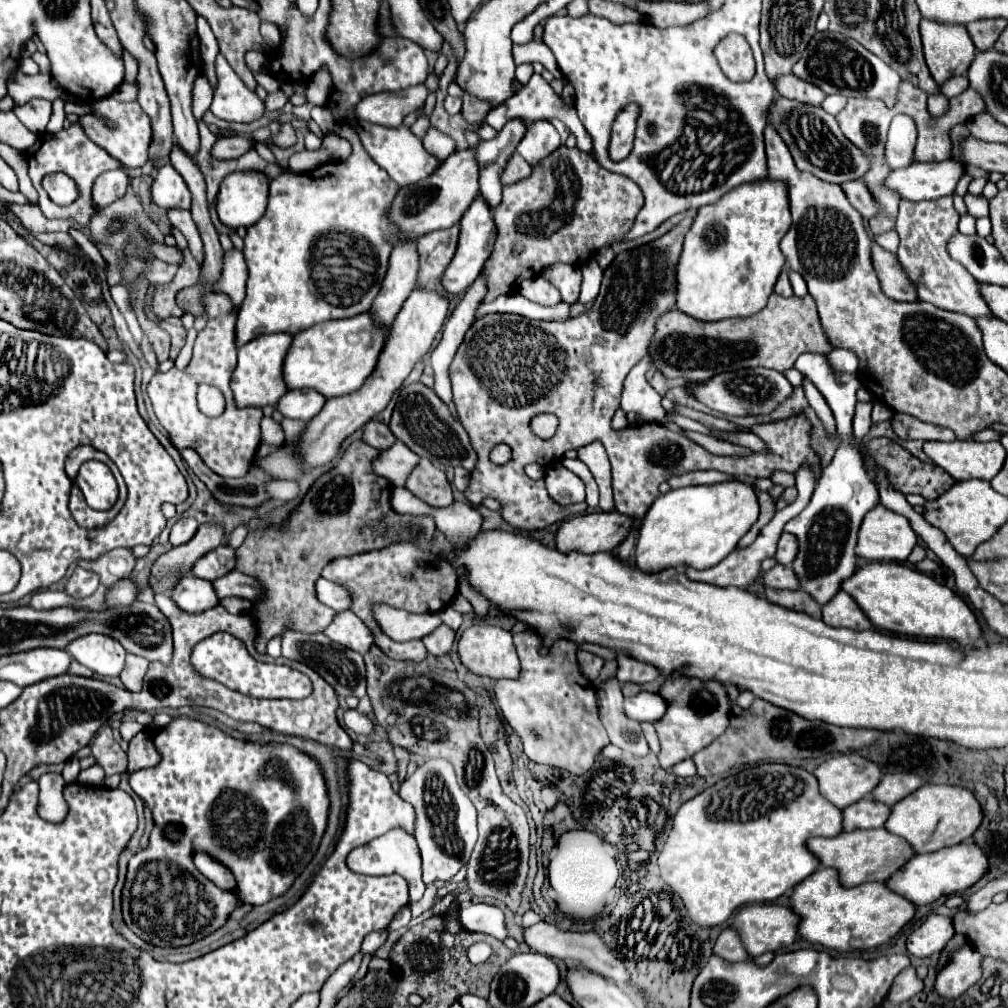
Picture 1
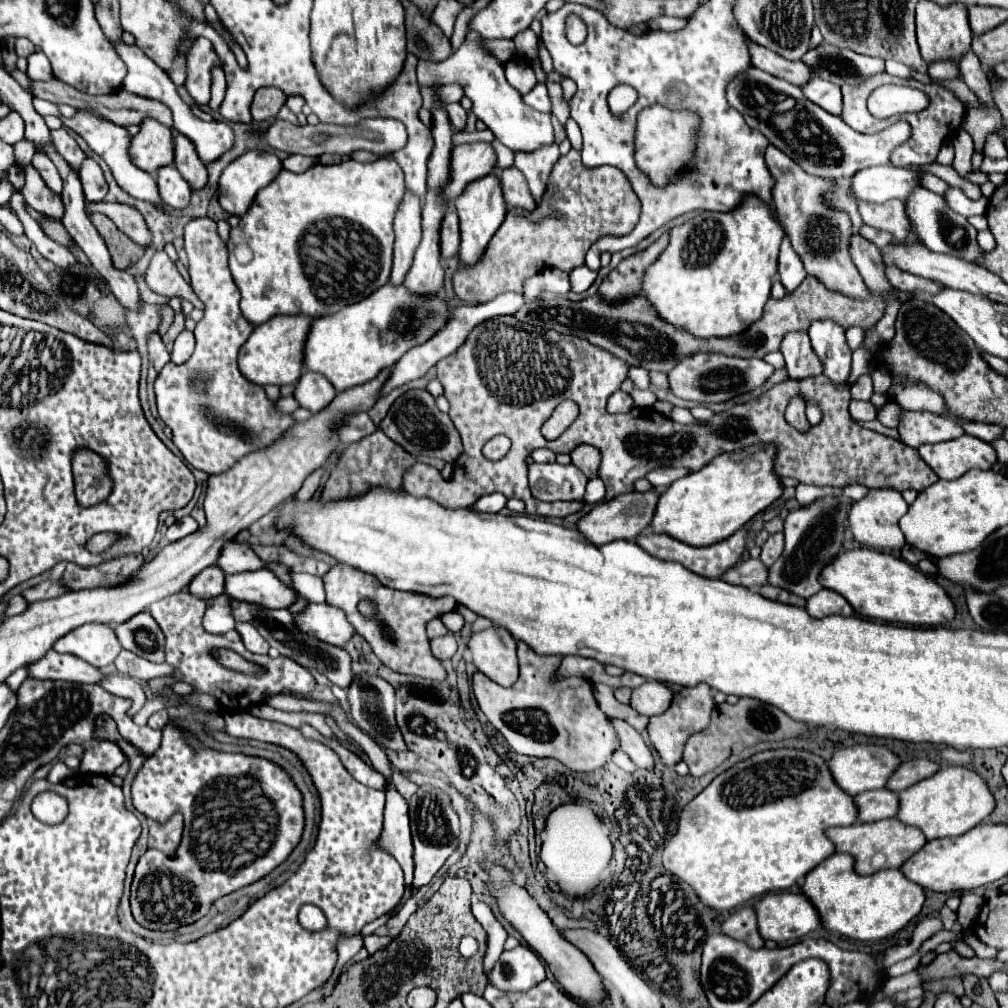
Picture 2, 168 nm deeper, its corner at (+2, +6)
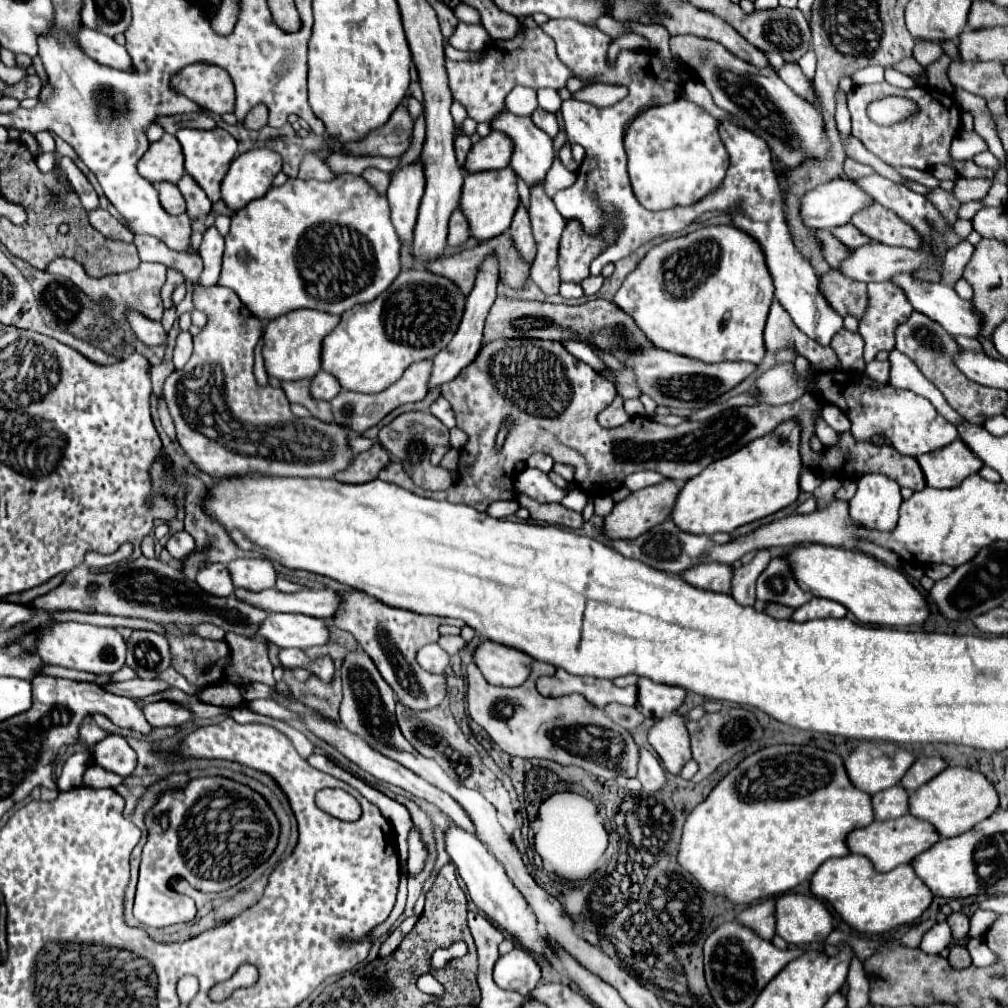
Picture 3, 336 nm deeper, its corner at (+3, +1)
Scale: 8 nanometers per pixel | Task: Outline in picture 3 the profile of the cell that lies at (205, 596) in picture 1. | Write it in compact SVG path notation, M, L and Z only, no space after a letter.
M210 563L204 569L200 569L196 575L196 583L200 585L202 591L214 597L228 597L234 593L234 585L224 563Z

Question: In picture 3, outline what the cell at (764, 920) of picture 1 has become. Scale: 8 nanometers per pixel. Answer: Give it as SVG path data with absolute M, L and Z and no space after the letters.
M786 893L776 899L776 935L794 945L822 941L832 931L828 907L816 899L798 893Z

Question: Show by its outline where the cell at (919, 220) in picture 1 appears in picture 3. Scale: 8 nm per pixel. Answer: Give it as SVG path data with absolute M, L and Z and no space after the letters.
M868 283L868 295L870 305L860 319L866 363L870 363L878 351L894 349L894 329L912 313L912 305L896 283Z

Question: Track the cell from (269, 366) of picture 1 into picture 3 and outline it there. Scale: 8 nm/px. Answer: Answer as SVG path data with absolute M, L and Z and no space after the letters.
M296 309L292 313L280 315L264 327L264 367L270 377L276 377L280 381L300 381L300 379L312 379L320 369L320 343L322 339L338 325L340 317L314 311L314 309Z

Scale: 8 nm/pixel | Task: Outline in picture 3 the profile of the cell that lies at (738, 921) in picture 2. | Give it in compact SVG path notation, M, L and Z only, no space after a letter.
M766 899L762 903L746 907L736 915L736 921L752 929L762 939L772 939L774 937L774 899Z

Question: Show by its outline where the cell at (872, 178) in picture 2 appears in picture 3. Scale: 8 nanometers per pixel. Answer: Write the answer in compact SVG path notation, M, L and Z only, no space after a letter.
M836 179L816 187L802 199L804 223L816 229L846 225L856 211L870 207L874 199L852 179Z

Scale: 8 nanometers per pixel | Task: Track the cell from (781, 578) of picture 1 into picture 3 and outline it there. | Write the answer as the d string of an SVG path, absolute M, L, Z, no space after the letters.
M704 563L702 567L692 567L684 571L684 579L700 589L716 591L716 593L730 593L732 587L734 567L724 563Z

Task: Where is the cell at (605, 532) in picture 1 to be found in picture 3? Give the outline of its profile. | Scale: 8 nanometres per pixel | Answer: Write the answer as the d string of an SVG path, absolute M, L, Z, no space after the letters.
M666 479L664 483L652 485L648 489L640 489L640 491L630 493L630 497L616 503L612 513L606 515L606 519L604 519L604 537L608 541L640 537L642 533L646 533L654 525L660 525L662 521L668 519L668 513L670 513L674 501L676 501L676 495L678 495L678 487L670 479Z

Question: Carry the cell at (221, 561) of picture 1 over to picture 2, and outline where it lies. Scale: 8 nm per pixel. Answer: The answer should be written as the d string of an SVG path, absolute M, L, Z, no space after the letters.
M227 542L219 554L217 566L225 574L237 574L237 572L253 572L265 568L265 562L251 550L247 544Z

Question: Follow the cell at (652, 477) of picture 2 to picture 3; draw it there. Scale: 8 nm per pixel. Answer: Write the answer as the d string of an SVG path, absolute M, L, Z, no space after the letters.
M640 471L640 473L632 473L626 477L624 485L630 489L630 491L638 491L638 489L644 489L644 487L650 487L650 485L658 485L662 483L666 477L656 473L656 471Z

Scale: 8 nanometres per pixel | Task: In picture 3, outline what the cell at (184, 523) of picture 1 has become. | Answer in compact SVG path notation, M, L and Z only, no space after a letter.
M178 531L178 533L174 533L174 535L168 539L166 549L168 549L168 553L170 553L174 559L182 561L184 557L188 557L188 555L196 549L194 537L192 537L188 531Z

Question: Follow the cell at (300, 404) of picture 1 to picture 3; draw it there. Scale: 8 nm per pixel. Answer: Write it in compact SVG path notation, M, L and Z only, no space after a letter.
M318 371L310 385L310 395L318 401L332 401L340 393L340 383L326 371Z

